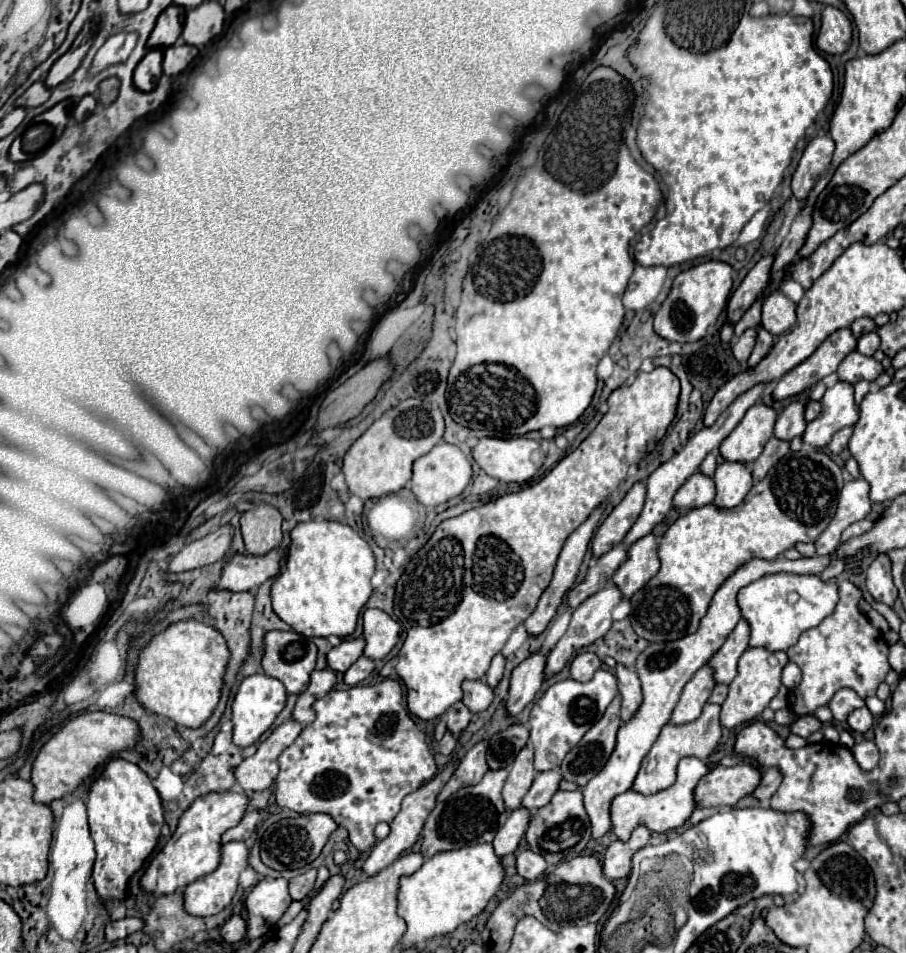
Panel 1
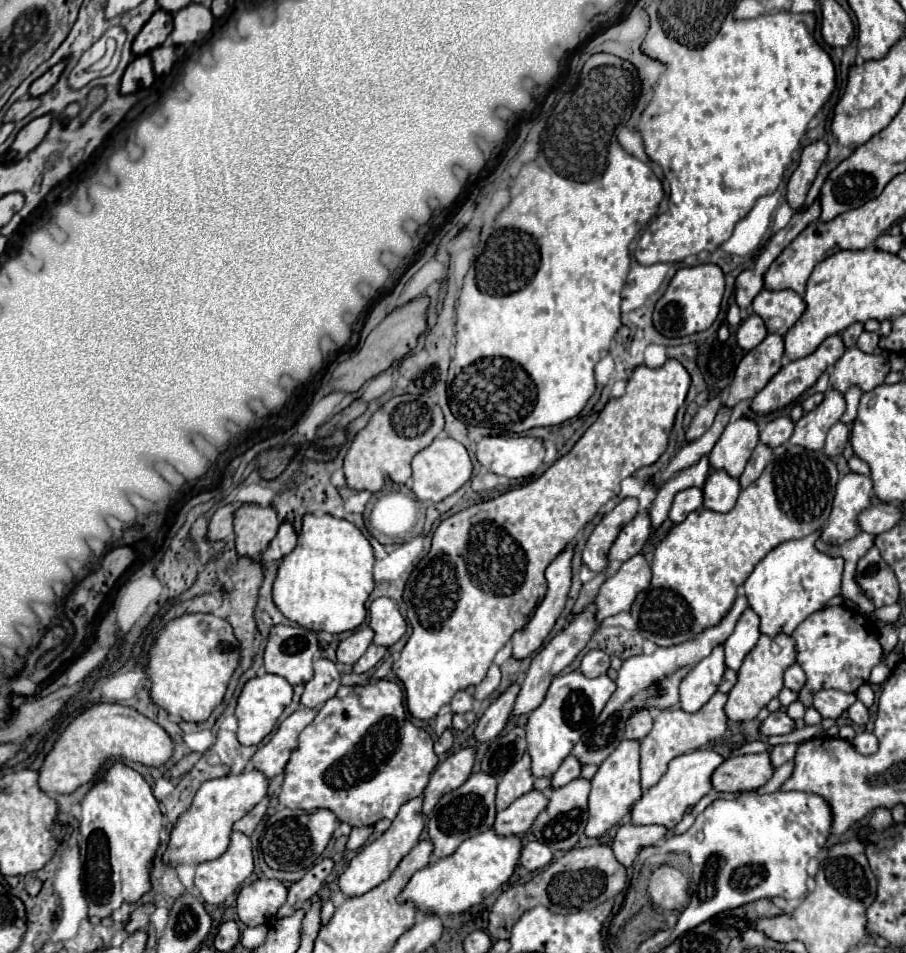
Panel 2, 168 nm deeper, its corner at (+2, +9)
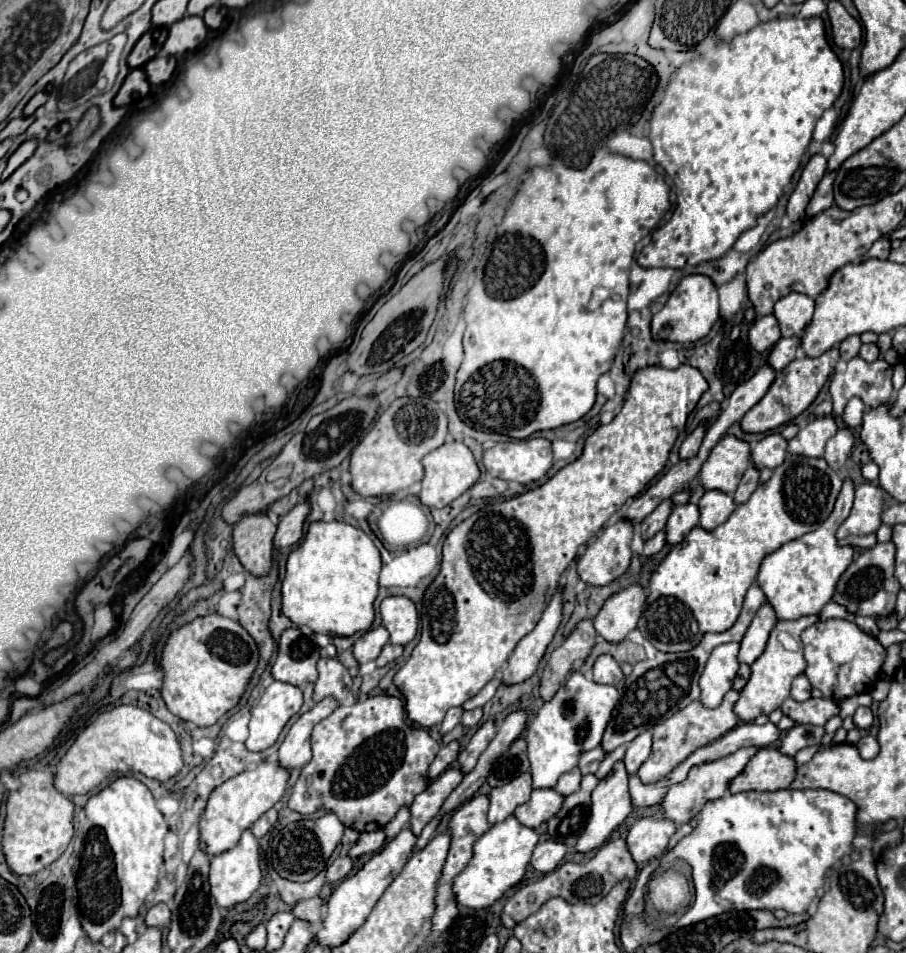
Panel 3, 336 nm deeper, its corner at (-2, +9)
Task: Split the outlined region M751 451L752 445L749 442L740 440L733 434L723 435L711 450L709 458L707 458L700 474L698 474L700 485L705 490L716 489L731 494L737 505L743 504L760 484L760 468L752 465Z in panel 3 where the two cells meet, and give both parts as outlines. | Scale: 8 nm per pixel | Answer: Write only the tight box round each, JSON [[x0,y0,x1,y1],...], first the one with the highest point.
[[700,434,752,495],[733,465,760,504]]

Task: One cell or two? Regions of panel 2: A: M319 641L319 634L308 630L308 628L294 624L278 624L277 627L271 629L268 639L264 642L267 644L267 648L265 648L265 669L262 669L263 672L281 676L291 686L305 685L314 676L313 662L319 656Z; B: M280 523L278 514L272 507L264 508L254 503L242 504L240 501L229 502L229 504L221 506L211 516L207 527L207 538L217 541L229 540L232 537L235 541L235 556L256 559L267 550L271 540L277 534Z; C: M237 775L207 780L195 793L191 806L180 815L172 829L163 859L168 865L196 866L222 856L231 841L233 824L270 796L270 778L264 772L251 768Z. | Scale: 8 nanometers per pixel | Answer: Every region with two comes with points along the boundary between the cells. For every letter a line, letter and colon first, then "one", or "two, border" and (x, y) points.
A: one
B: two, border (242, 504), (234, 512), (232, 537)
C: one

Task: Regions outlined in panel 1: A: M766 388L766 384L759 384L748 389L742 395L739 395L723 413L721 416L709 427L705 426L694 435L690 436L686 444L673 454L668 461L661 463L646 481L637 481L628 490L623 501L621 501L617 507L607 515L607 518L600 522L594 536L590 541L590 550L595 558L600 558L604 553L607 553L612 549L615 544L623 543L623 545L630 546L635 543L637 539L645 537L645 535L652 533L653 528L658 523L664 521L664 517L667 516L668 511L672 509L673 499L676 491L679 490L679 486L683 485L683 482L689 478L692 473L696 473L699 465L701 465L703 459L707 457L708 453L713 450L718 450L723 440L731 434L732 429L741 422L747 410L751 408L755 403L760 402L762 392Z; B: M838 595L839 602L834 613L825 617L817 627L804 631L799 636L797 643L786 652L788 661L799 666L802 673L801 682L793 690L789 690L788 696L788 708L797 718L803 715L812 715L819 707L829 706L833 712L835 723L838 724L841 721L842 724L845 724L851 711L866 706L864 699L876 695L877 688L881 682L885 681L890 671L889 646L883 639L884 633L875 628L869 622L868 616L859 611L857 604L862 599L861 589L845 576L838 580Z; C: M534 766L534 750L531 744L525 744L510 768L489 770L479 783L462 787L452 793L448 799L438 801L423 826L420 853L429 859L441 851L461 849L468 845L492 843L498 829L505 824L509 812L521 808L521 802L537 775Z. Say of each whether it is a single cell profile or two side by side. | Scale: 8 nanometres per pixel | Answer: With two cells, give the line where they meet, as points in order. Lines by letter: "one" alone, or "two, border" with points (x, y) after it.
A: two, border (646, 481), (646, 494), (642, 509), (625, 533), (622, 541)
B: two, border (863, 699), (852, 688), (842, 687), (828, 701), (828, 705)
C: two, border (509, 769), (501, 789), (504, 806), (509, 811)

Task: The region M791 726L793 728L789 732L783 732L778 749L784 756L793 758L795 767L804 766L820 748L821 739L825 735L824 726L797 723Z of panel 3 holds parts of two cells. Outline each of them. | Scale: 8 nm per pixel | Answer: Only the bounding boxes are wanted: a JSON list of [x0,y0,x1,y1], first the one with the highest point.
[[778,723,825,758],[793,745,820,767]]

